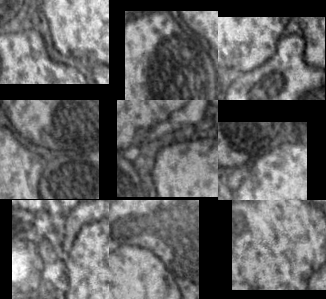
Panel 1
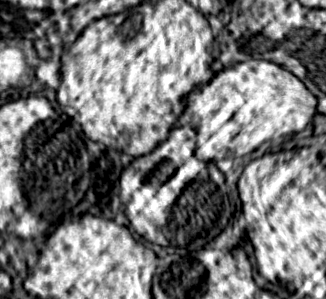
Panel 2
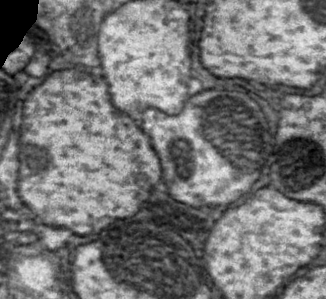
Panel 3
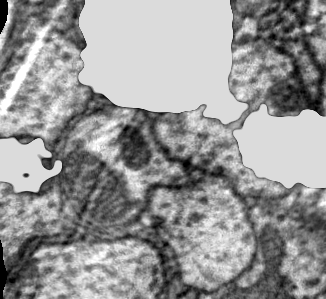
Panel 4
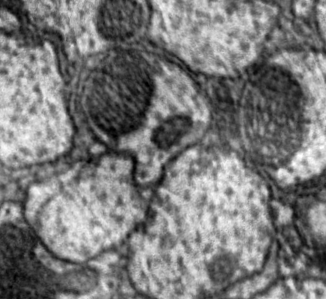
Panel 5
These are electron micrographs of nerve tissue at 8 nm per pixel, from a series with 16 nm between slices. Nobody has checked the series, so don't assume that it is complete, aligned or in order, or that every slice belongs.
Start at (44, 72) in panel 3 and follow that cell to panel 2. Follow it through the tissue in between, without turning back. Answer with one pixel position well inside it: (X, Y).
(208, 4)

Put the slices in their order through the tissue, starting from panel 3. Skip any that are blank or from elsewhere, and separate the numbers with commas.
3, 2, 4, 5, 1

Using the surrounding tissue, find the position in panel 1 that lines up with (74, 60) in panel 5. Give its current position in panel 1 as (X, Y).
(32, 30)

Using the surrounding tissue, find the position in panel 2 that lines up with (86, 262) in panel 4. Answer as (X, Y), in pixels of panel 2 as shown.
(267, 230)

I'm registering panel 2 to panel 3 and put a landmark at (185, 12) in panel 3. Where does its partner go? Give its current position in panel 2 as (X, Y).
(302, 127)

